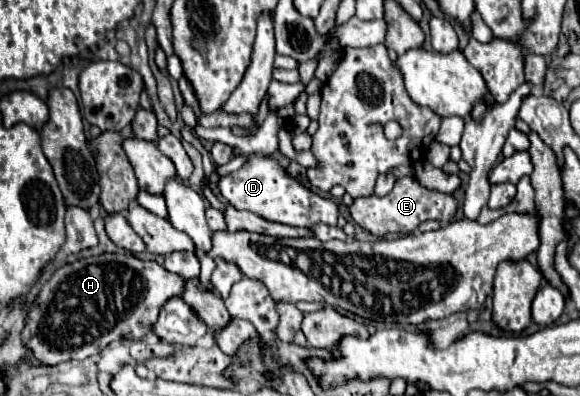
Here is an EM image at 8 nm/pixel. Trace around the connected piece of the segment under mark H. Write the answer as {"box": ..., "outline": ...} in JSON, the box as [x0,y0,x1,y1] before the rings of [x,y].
{"box":[22,253,184,365],"outline":[[[104,253],[98,257],[78,259],[60,267],[52,279],[42,287],[34,305],[38,305],[38,325],[30,329],[30,317],[26,321],[26,329],[22,333],[24,345],[28,349],[28,359],[44,365],[56,365],[68,359],[86,359],[90,355],[98,355],[108,343],[118,339],[142,339],[152,325],[156,323],[156,315],[160,307],[172,299],[182,297],[184,279],[180,275],[166,271],[156,261],[142,261],[132,253]]]}

